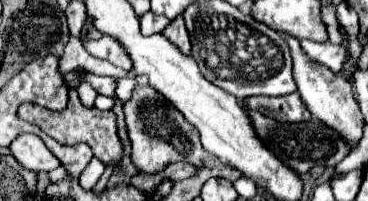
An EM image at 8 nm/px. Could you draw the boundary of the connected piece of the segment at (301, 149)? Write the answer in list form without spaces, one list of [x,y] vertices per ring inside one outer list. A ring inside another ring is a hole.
[[[250,111],[250,117],[252,117],[254,129],[256,129],[258,137],[264,141],[264,145],[268,145],[270,151],[274,151],[288,167],[292,167],[300,175],[310,171],[314,165],[336,167],[350,153],[348,145],[338,137],[338,133],[334,133],[332,129],[322,125],[318,119],[296,125],[296,123],[280,123],[276,119],[256,113],[256,111]]]

